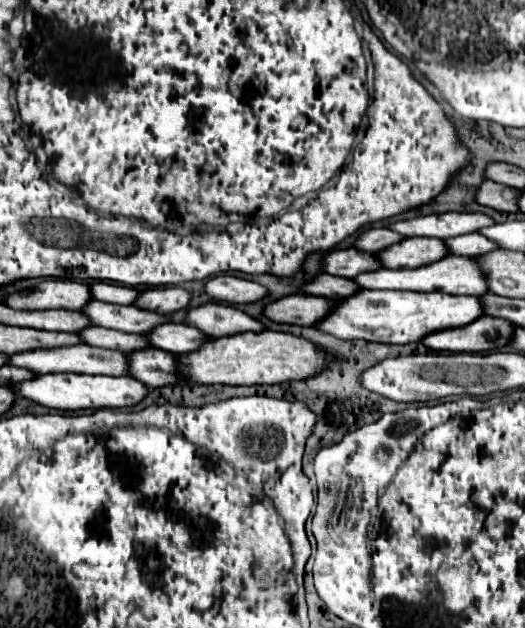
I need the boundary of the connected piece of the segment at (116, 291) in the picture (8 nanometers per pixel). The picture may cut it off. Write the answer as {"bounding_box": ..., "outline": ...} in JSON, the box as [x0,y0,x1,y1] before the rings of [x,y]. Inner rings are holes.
{"bounding_box":[90,282,138,304],"outline":[[[92,282],[90,284],[90,294],[94,300],[102,302],[112,302],[112,304],[130,304],[138,290],[120,286],[120,284],[108,284],[108,282]]]}

